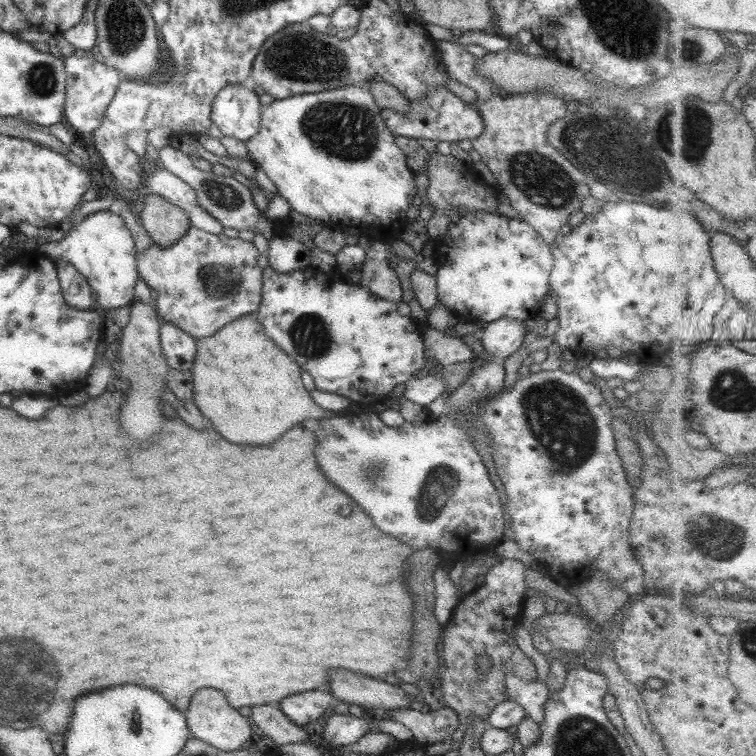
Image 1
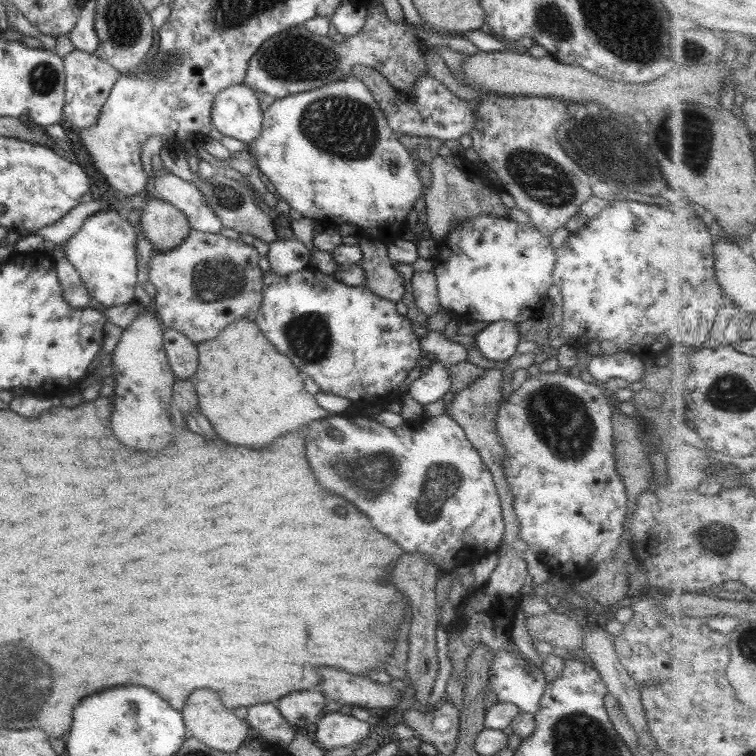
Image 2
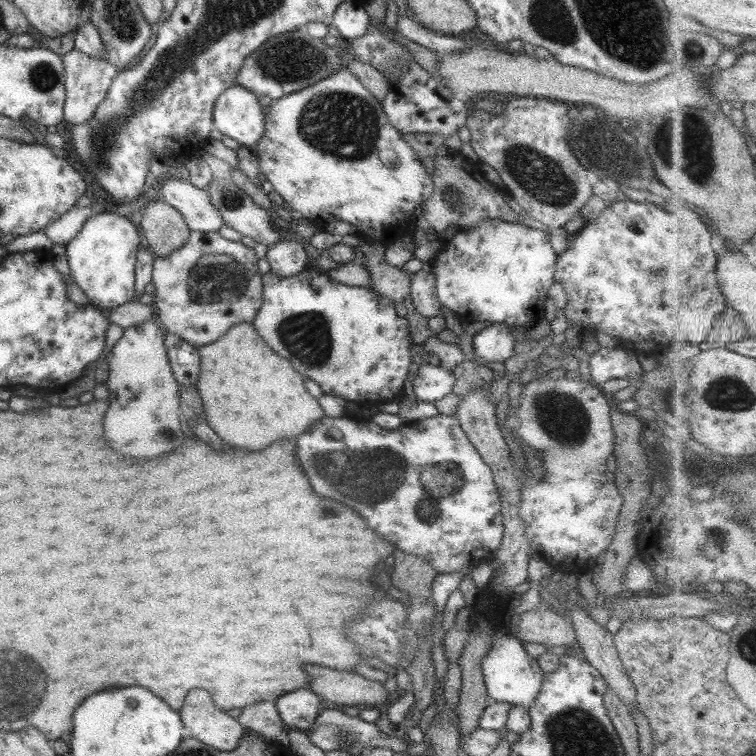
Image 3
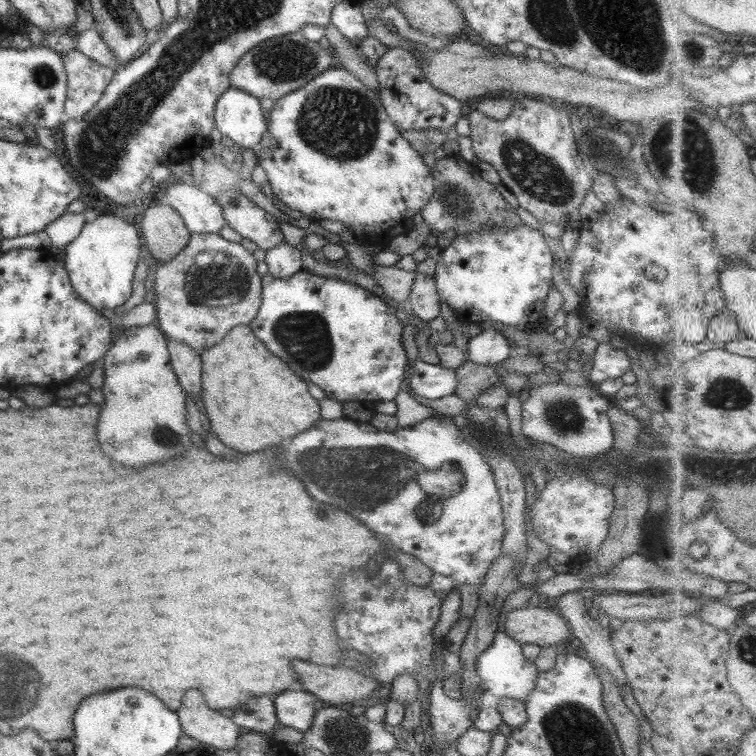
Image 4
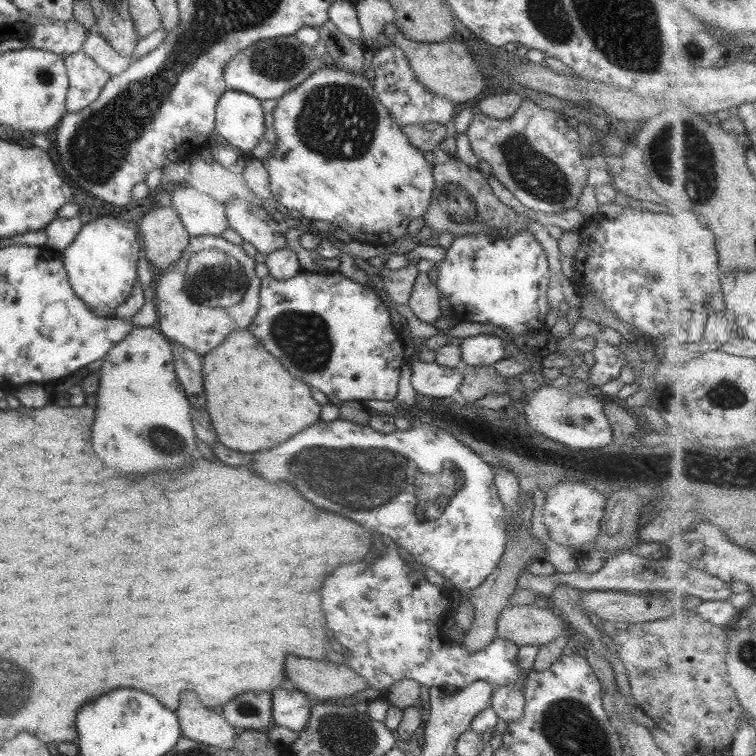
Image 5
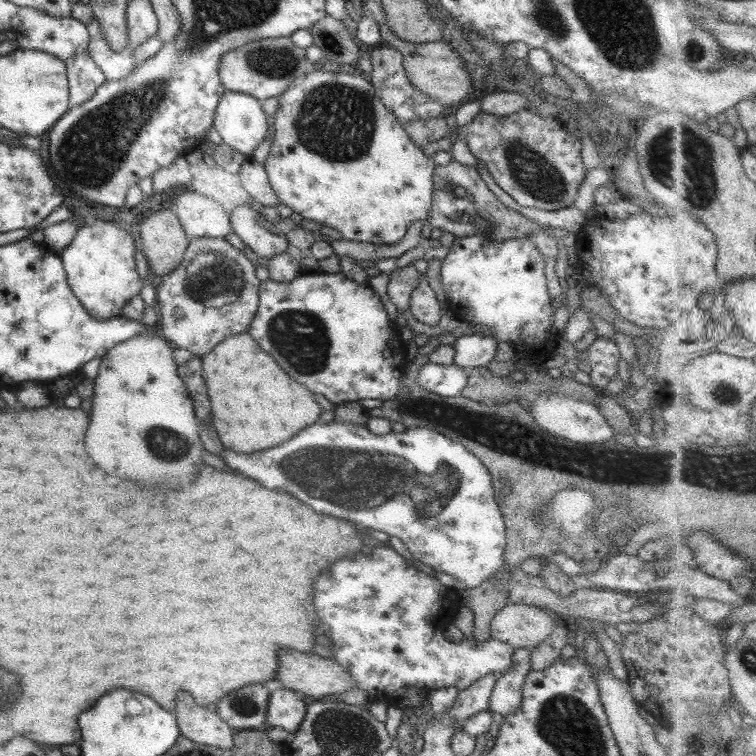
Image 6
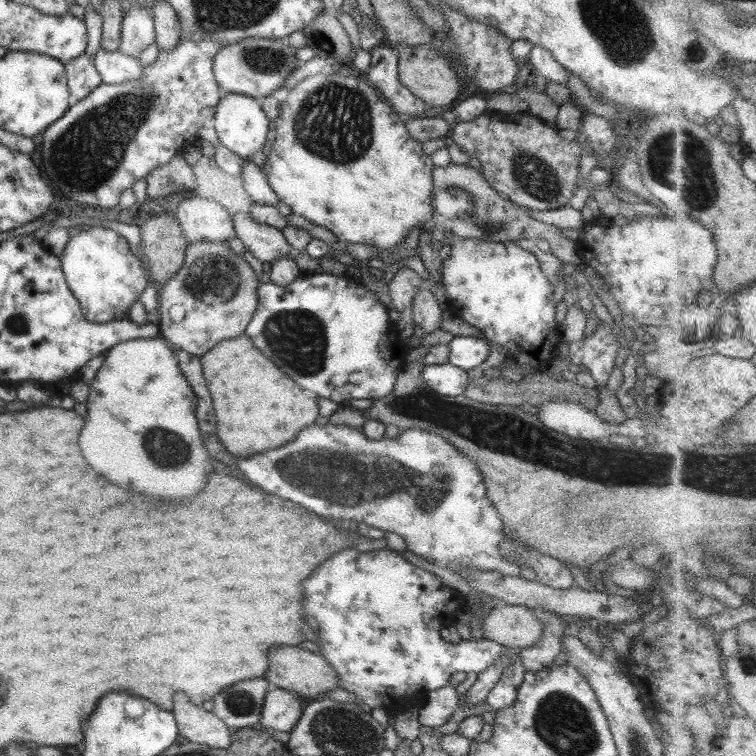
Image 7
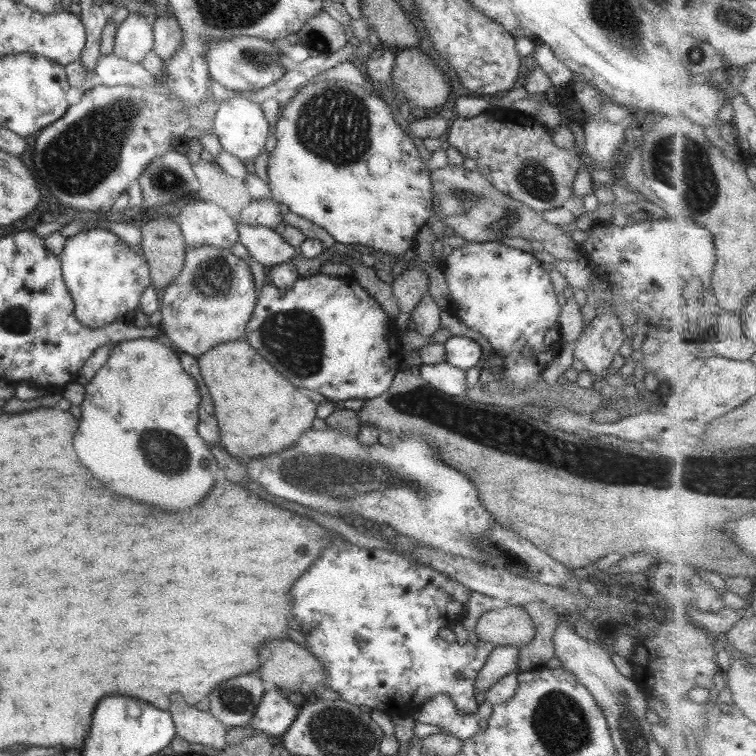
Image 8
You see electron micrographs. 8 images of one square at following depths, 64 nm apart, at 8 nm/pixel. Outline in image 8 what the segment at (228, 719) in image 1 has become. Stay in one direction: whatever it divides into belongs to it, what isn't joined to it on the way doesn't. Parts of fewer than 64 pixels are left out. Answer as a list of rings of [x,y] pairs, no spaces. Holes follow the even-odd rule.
[[[178,693],[168,696],[167,711],[174,724],[175,737],[212,749],[221,750],[226,745],[227,727],[208,712],[189,706]]]

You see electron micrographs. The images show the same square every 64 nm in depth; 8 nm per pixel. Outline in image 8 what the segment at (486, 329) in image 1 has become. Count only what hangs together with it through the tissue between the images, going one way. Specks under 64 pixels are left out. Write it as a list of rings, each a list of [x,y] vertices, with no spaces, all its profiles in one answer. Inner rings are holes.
[[[450,335],[443,343],[445,363],[458,370],[466,371],[474,367],[480,356],[483,355],[481,347],[481,343],[471,338]]]

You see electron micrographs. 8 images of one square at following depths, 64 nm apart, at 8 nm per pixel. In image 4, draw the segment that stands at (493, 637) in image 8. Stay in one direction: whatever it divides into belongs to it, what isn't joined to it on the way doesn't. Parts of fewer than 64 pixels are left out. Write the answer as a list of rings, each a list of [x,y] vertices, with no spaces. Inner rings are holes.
[[[523,606],[506,612],[503,633],[509,639],[524,645],[566,644],[572,640],[566,620],[554,609]]]

